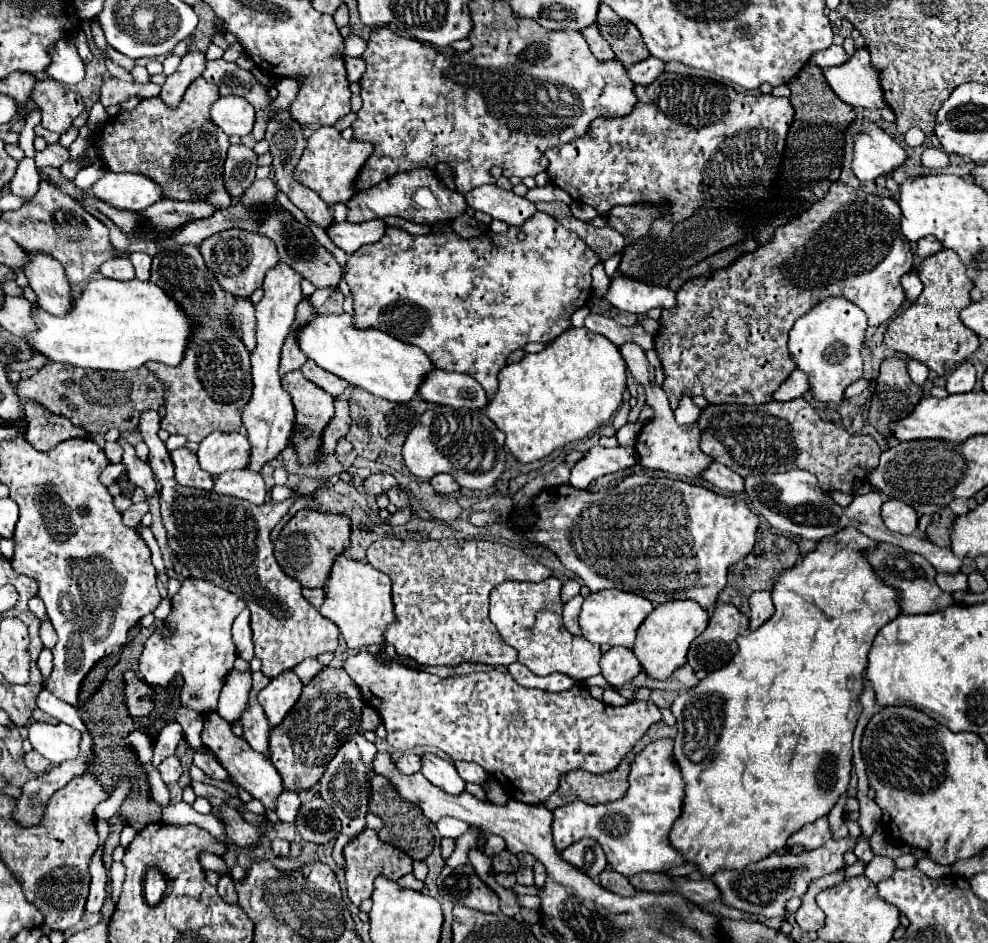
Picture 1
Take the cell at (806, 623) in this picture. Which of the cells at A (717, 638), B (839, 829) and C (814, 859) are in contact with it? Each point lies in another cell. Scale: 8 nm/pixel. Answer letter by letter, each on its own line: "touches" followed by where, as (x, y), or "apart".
A: touches (733, 656)
B: touches (836, 802)
C: touches (741, 868)

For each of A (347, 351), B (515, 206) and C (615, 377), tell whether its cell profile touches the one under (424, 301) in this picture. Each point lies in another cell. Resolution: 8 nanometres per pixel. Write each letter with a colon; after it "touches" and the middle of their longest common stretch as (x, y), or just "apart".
A: touches (396, 338)
B: touches (524, 221)
C: touches (497, 382)

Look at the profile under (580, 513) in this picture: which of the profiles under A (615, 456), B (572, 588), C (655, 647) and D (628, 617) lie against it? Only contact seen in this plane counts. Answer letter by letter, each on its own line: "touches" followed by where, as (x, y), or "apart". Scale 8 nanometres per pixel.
A: touches (578, 488)
B: touches (578, 579)
C: touches (683, 599)
D: touches (627, 591)

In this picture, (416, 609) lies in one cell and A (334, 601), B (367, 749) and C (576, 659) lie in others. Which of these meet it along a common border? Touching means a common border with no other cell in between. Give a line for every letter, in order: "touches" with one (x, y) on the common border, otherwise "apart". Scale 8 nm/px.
A: touches (391, 596)
B: apart
C: touches (494, 623)

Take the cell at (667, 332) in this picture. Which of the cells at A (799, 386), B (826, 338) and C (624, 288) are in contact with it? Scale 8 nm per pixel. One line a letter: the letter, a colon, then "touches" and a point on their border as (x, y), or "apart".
A: touches (780, 383)
B: touches (810, 310)
C: touches (673, 304)

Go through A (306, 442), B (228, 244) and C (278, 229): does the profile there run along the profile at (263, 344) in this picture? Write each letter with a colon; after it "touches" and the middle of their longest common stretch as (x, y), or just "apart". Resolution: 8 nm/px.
A: touches (293, 407)
B: touches (266, 272)
C: touches (293, 268)

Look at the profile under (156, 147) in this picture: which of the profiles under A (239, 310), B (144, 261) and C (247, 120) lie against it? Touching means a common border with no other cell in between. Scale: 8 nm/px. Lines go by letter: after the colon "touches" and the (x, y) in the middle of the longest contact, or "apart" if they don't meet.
A: apart
B: apart
C: touches (214, 122)

